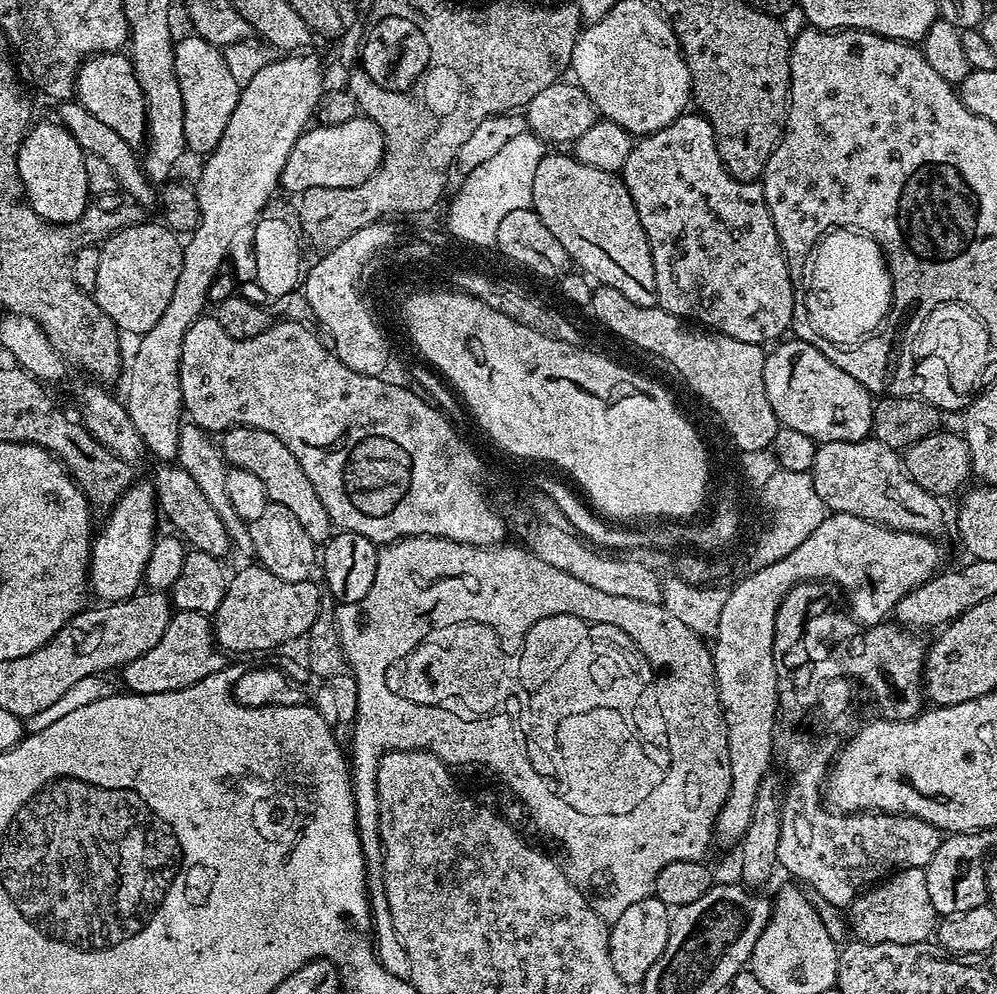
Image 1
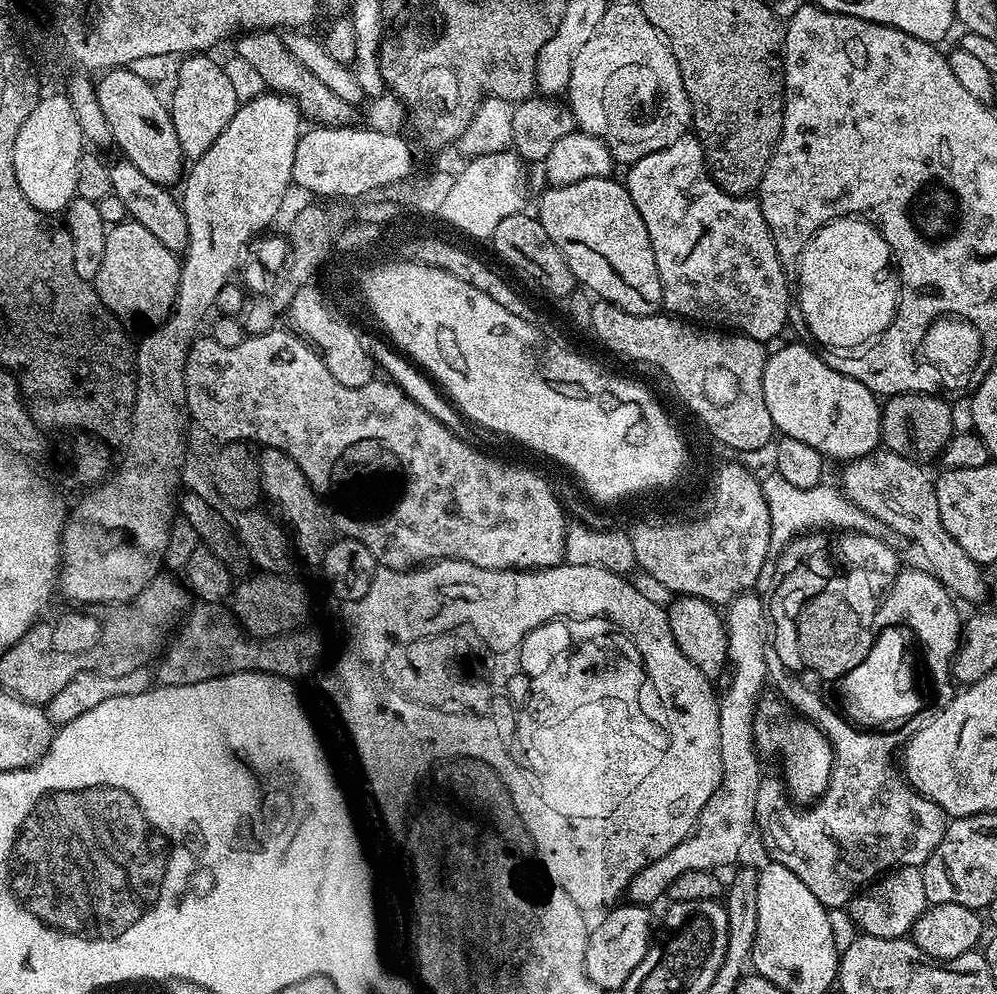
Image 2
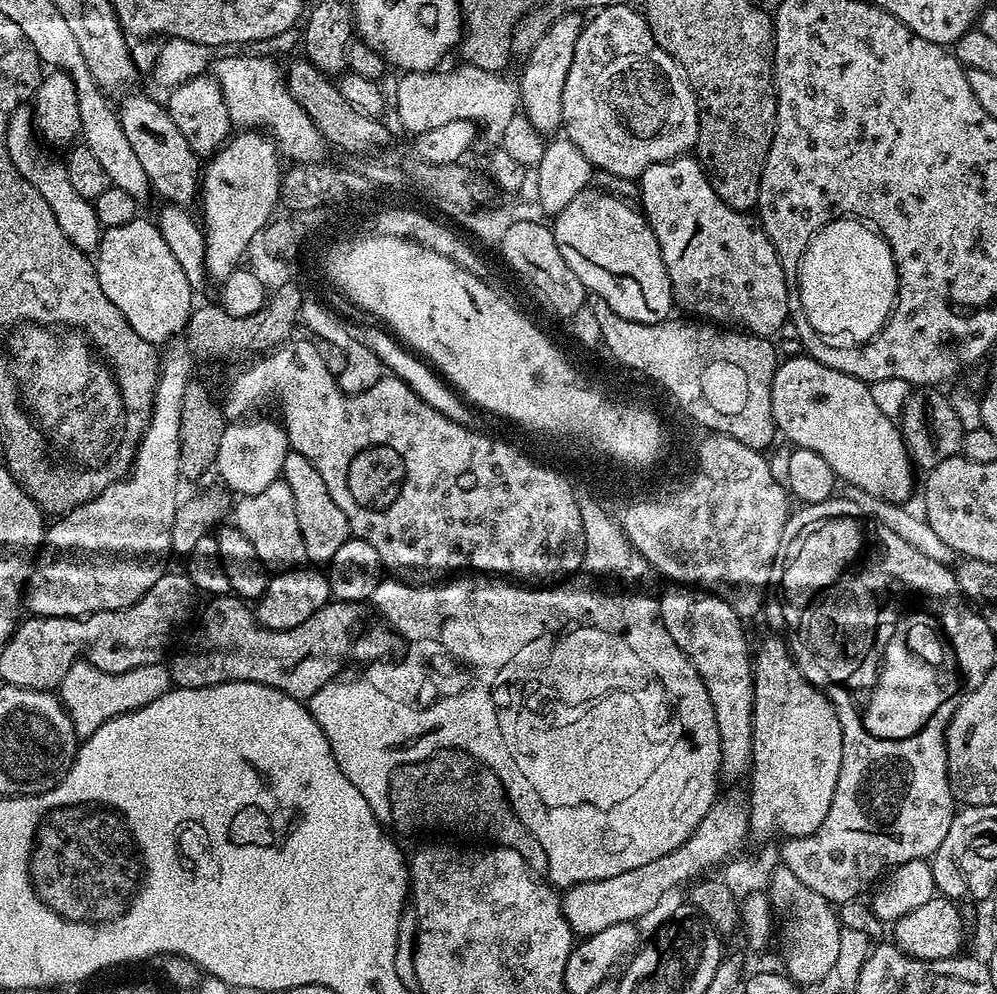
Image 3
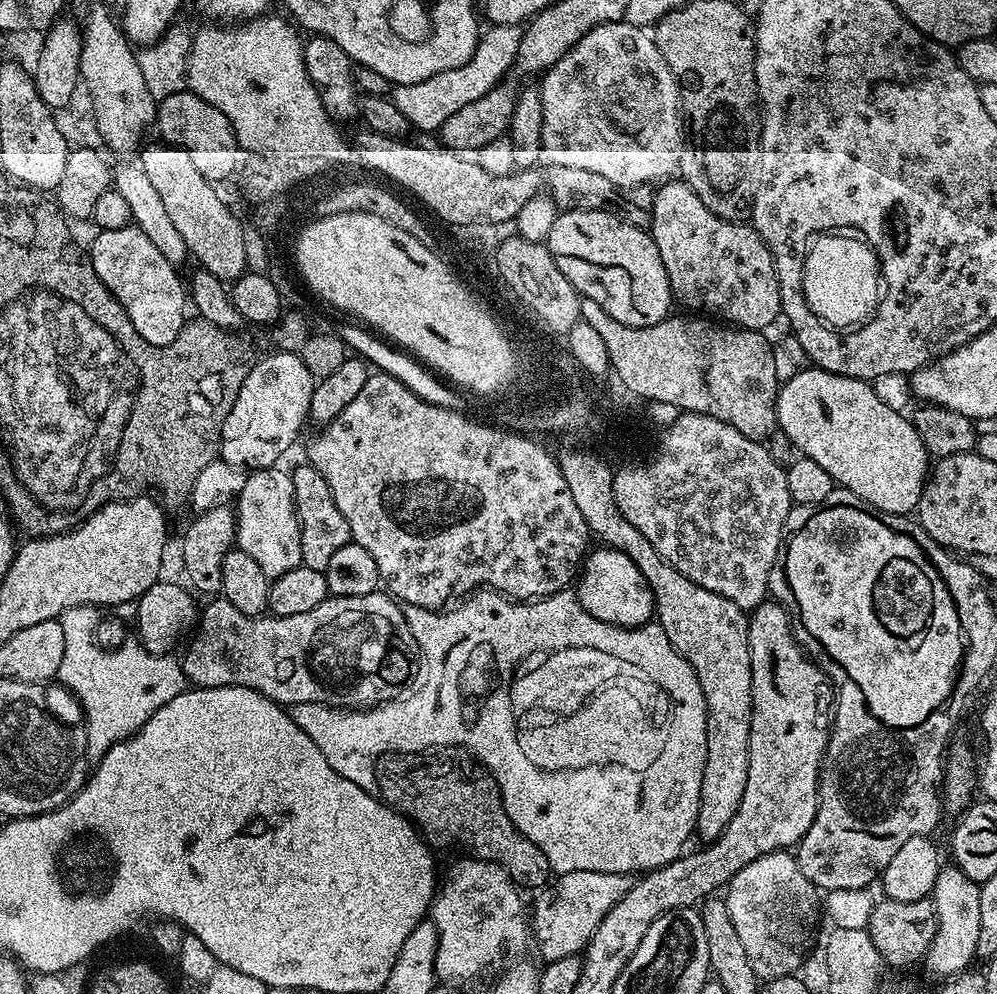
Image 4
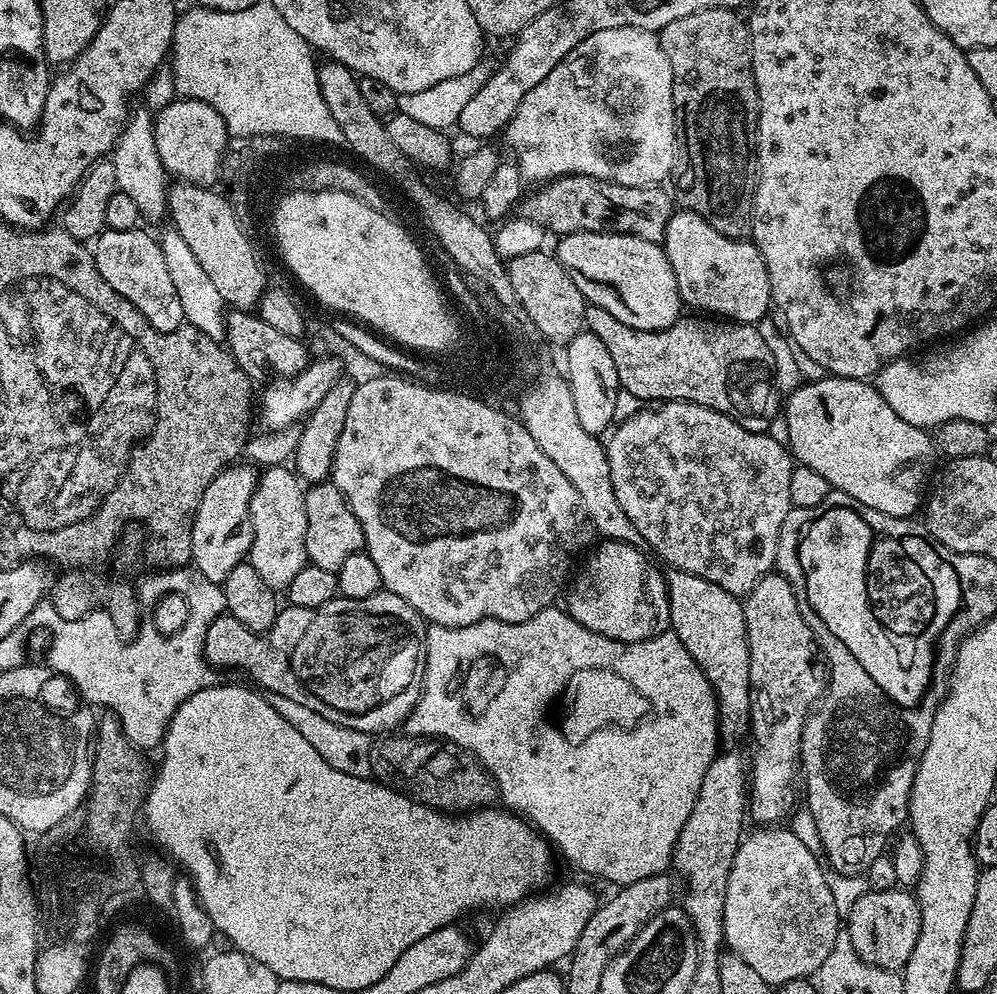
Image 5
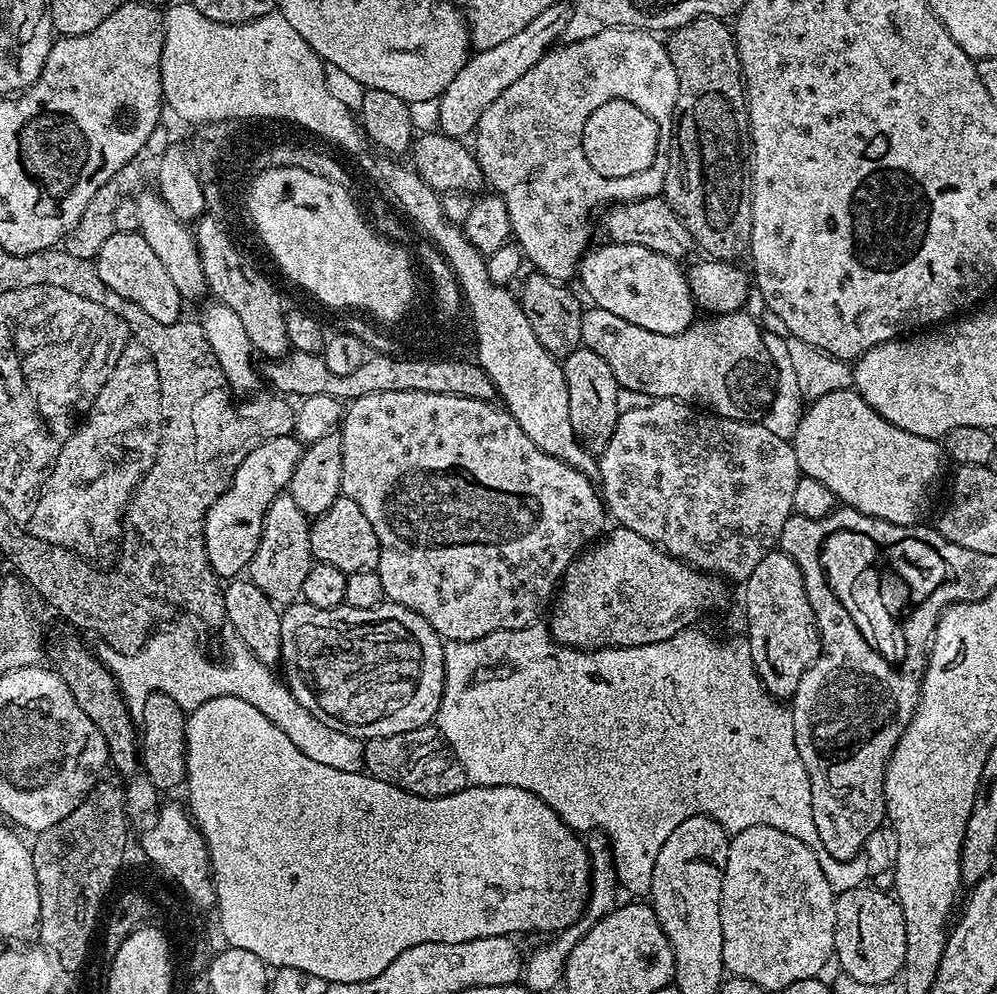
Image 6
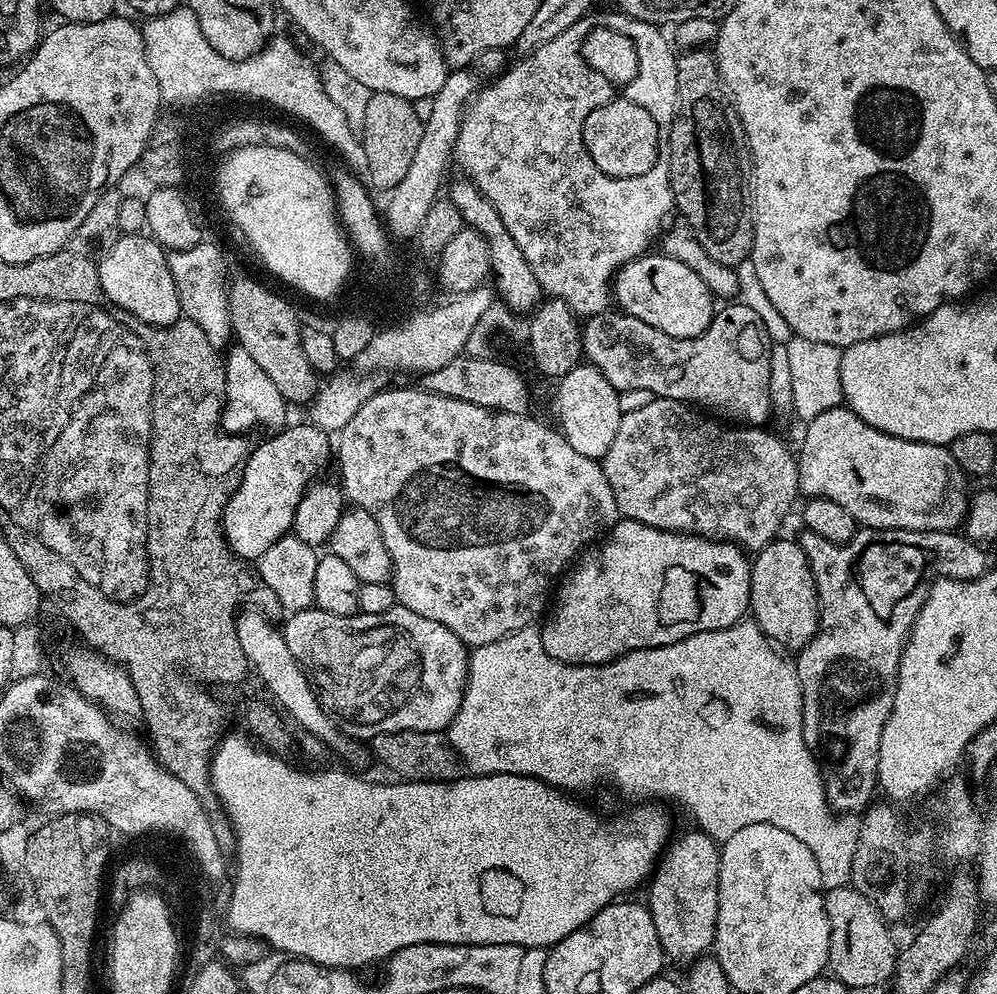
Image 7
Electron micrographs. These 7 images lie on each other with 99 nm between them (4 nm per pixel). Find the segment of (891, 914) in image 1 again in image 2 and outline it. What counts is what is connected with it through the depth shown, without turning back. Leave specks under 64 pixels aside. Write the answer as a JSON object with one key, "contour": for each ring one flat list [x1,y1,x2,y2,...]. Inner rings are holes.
{"contour":[[920,868,893,869,885,878,865,887,848,905,849,914,857,929,867,936,905,937,914,922,928,907]]}

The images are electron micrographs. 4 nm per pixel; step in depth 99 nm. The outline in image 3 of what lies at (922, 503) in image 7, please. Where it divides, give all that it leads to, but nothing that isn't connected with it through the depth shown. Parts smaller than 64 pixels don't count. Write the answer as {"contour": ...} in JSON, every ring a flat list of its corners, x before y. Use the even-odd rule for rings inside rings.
{"contour":[[803,354,781,359,776,365,776,373,772,379,772,413,779,435,788,444,797,448,814,450,830,465,830,470,845,485,860,487,867,494,880,500,903,505,912,492,912,472,914,465,904,437,900,435,897,421,892,420,880,409,878,401,865,381,854,378,850,374,842,374,822,362,813,360]]}

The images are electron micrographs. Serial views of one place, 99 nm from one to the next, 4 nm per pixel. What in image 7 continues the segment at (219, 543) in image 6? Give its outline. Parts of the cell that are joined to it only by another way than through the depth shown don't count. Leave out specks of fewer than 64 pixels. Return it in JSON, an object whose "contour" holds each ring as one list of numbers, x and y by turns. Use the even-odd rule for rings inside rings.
{"contour":[[307,422,295,424,289,423,279,429,269,440,264,440,260,445,253,447,248,454,248,461,244,467,244,473,240,479,238,490,230,498,230,502,224,511,224,539,234,555,245,562,256,562,278,538,289,535,292,532,294,514,298,510,298,502,302,502,305,490,309,484,317,479,316,476,328,464,328,459,333,459,334,444,330,441,329,433,318,430,318,426]]}

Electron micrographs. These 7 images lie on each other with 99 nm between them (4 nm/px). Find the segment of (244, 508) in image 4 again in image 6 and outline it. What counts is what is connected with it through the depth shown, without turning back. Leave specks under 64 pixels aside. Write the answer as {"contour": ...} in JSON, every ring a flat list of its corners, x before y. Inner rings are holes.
{"contour":[[281,494,274,498,274,502,264,519,260,545,254,554,254,558,248,564,246,576,247,579,254,582,254,586,258,586,258,590,262,590,262,594,266,594,266,598,270,598,278,606,295,604,301,599,302,582,306,582,306,574,310,574,314,563,310,550,310,538,308,537,309,527,309,517,305,516,302,510,298,510,292,496]]}

